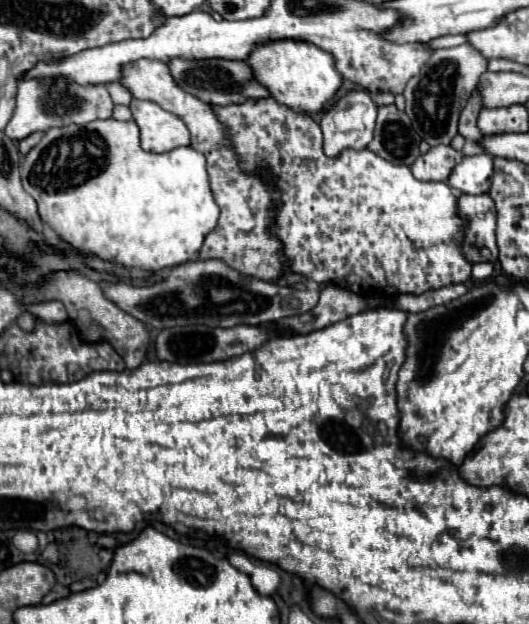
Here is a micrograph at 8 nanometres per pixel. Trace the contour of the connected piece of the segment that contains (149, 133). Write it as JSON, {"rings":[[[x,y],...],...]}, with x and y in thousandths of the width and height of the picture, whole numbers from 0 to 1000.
{"rings":[[[250,160],[250,186],[265,205],[268,237],[280,244],[321,244],[336,234],[359,234],[359,212],[352,199],[306,176],[284,160]]]}

